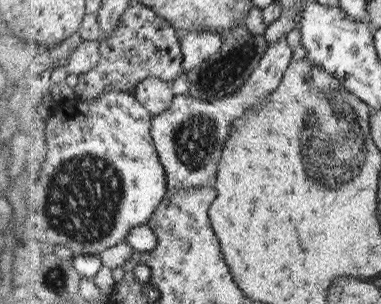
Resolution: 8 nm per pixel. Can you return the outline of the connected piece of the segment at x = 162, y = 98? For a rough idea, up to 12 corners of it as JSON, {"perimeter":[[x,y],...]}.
{"perimeter":[[149,78],[135,97],[157,116],[172,108],[172,82]]}

